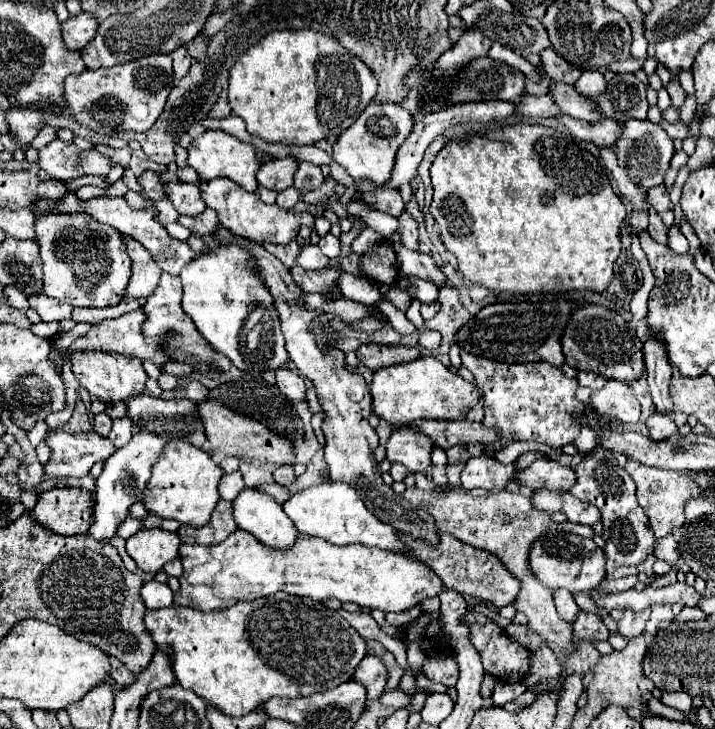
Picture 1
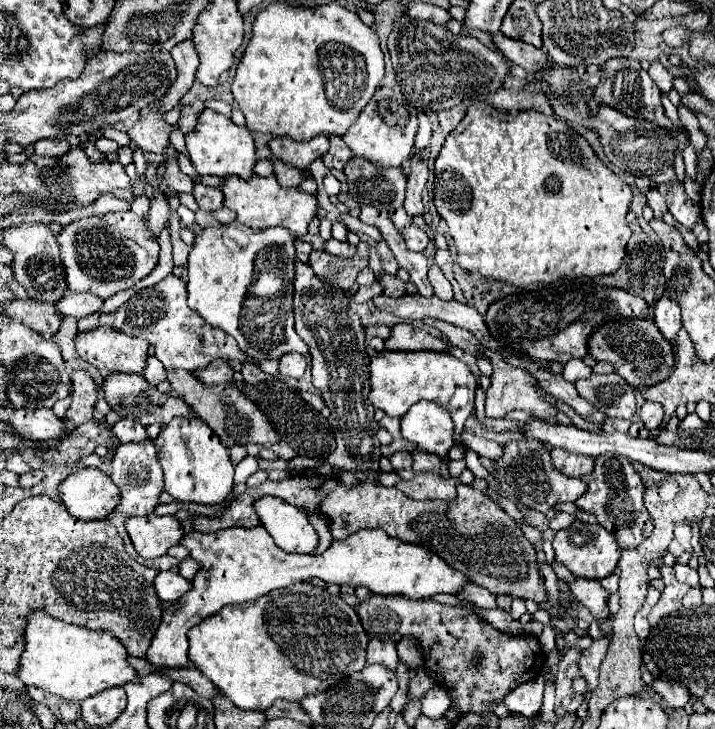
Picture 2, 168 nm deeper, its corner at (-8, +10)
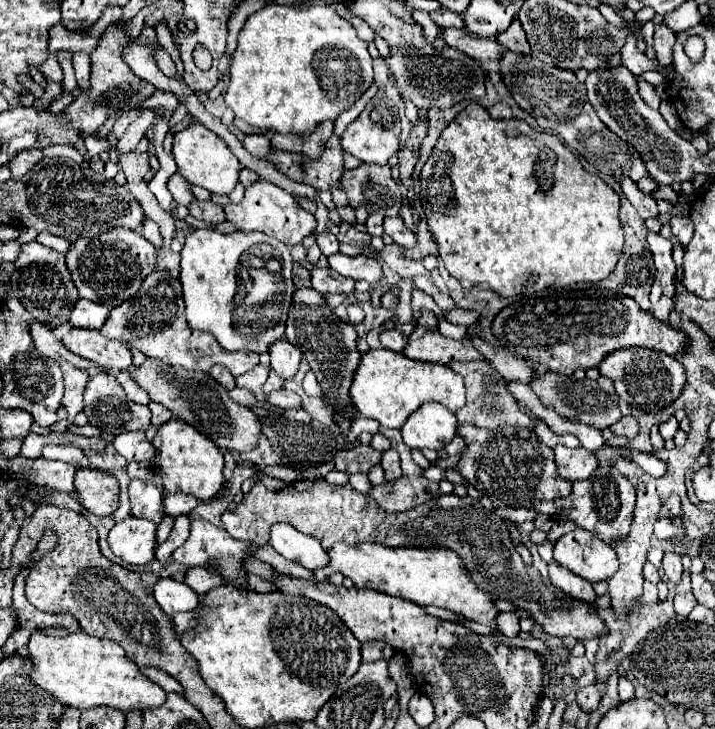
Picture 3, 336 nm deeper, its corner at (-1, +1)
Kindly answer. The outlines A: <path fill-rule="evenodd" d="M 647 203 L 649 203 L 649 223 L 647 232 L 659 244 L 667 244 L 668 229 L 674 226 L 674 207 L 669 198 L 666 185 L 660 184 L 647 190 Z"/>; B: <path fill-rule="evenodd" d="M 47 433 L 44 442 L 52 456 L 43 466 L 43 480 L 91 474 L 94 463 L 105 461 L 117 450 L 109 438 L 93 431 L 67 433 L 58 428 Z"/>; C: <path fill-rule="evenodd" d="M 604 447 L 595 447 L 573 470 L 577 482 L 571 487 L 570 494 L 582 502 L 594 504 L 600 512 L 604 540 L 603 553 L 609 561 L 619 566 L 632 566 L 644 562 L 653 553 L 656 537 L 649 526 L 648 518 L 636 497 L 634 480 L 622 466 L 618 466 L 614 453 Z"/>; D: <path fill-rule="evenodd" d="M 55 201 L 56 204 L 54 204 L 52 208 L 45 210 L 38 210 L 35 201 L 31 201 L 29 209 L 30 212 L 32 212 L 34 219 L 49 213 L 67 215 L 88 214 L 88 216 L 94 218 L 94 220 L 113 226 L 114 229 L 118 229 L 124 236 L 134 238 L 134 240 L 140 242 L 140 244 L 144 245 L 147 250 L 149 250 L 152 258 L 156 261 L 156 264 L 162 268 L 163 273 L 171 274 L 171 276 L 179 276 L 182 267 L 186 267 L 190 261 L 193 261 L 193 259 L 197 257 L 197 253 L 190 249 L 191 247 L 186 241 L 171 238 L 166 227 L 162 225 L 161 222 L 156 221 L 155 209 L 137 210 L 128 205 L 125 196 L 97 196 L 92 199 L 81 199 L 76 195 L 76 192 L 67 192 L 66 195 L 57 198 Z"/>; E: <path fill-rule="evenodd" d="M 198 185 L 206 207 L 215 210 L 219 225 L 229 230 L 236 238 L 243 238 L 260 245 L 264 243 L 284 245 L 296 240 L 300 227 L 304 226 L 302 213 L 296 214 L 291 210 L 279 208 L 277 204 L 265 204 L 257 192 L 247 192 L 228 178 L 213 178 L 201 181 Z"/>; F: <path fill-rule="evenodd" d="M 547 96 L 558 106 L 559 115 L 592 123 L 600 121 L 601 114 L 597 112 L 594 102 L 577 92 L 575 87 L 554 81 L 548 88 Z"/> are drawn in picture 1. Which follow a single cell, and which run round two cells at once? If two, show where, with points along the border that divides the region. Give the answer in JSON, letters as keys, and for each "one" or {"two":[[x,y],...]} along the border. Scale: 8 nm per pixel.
{"A":{"two":[[650,207],[654,208],[661,221],[668,228]]},"B":"one","C":"one","D":"one","E":"one","F":"one"}

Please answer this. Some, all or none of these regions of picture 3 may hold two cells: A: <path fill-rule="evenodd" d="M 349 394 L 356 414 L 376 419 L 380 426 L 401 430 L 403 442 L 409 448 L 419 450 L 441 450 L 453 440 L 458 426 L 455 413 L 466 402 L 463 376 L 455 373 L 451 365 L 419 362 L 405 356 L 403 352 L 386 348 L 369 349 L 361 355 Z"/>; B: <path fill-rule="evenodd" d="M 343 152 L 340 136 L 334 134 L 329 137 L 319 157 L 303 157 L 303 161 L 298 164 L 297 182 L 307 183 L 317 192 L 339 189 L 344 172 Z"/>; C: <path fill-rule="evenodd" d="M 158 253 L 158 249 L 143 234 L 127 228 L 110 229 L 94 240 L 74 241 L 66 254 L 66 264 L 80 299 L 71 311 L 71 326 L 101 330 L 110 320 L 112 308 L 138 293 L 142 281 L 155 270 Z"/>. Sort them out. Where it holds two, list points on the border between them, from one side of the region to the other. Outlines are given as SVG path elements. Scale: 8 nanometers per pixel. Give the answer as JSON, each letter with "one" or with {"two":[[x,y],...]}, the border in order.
{"A":{"two":[[454,413],[435,400],[423,402],[406,419],[400,427],[401,429]]},"B":"one","C":{"two":[[80,298],[86,298],[112,307]]}}

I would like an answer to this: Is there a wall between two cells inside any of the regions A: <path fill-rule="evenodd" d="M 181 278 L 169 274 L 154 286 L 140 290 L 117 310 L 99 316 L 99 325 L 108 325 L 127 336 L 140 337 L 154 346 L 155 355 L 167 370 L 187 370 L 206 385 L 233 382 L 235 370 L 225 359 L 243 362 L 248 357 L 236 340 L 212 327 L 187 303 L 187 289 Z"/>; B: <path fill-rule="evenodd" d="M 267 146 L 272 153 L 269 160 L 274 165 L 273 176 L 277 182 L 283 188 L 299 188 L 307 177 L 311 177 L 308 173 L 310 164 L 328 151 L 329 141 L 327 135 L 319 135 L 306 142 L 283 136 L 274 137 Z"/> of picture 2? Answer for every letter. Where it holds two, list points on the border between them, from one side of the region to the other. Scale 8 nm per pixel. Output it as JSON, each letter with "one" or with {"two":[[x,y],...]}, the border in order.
{"A":{"two":[[224,359],[214,359],[202,367],[191,371]]},"B":{"two":[[272,155],[287,165],[304,169],[307,172]]}}

